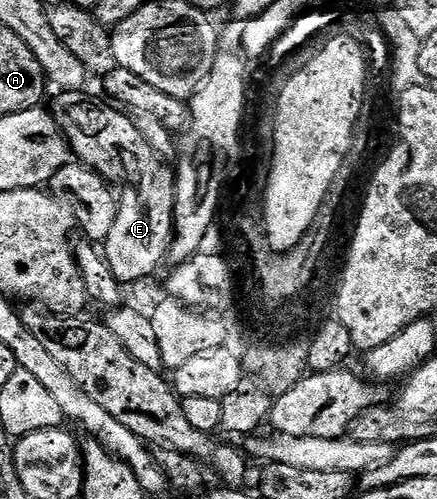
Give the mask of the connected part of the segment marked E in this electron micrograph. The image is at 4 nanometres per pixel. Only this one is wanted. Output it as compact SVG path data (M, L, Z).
M65 91L56 96L53 114L57 125L63 130L63 136L67 139L72 156L84 167L97 172L108 183L112 185L123 183L123 195L121 191L117 221L113 221L113 229L109 229L105 254L108 265L111 266L120 283L124 285L139 283L142 279L149 278L162 265L163 259L165 263L171 250L171 241L175 234L176 176L175 179L171 176L170 169L163 164L166 162L158 151L151 148L149 141L144 137L140 124L128 114L111 105L102 107L99 103L86 103L82 99L84 96L77 91Z

